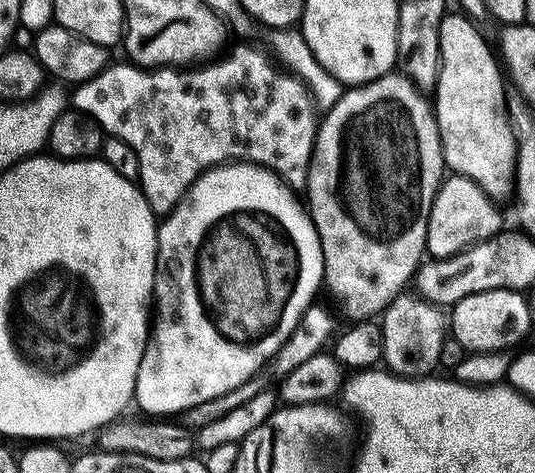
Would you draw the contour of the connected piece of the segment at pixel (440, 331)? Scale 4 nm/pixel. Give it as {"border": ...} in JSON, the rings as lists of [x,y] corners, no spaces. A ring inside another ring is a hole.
{"border":[[[403,292],[381,314],[382,356],[389,372],[399,377],[417,379],[433,374],[439,368],[440,347],[444,347],[448,336],[448,317],[439,306],[421,295],[411,293]]]}

